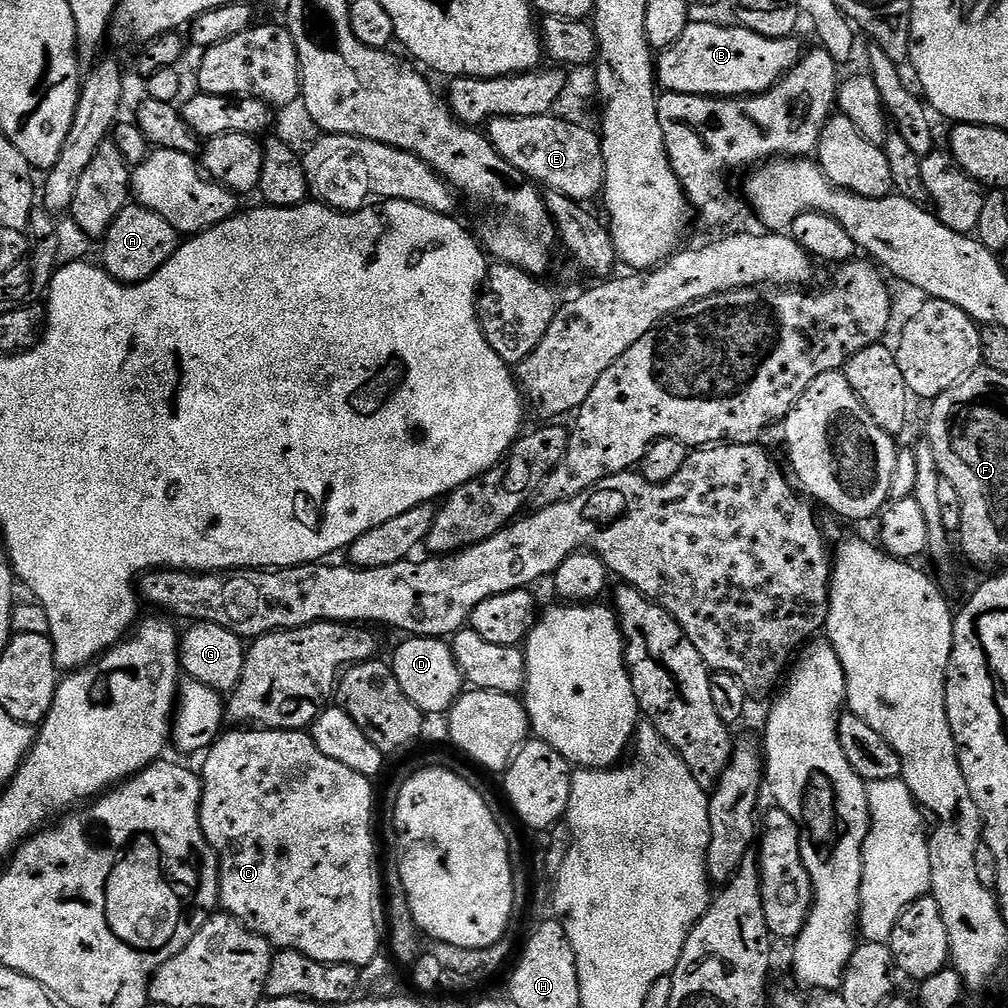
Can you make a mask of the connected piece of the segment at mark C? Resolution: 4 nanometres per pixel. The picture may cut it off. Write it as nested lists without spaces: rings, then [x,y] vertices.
[[[281,728],[232,731],[236,732],[225,731],[220,739],[211,748],[207,749],[206,755],[203,757],[203,759],[205,758],[204,772],[202,771],[204,793],[202,794],[202,802],[200,803],[200,825],[204,831],[206,842],[210,842],[210,846],[216,851],[216,857],[220,859],[219,907],[227,912],[229,916],[238,918],[238,922],[242,922],[250,931],[257,932],[262,939],[272,945],[273,949],[298,950],[298,954],[306,954],[306,958],[314,958],[314,962],[322,962],[323,964],[349,964],[361,970],[367,969],[367,964],[380,952],[380,940],[382,944],[382,867],[380,868],[379,862],[376,861],[376,832],[372,829],[372,811],[376,808],[376,800],[372,797],[373,781],[367,776],[350,770],[350,766],[342,766],[342,762],[334,762],[334,758],[326,758],[326,754],[322,754],[322,750],[318,750],[318,746],[307,731],[283,732]]]

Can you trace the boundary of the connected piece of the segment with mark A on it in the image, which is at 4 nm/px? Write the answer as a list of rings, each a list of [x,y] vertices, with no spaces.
[[[132,202],[122,210],[122,214],[118,214],[118,218],[114,218],[110,230],[102,237],[102,267],[119,284],[137,284],[153,276],[176,253],[181,243],[180,233],[174,230],[174,226],[170,226],[170,222],[166,222],[166,218]]]

